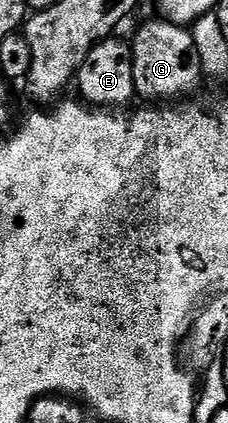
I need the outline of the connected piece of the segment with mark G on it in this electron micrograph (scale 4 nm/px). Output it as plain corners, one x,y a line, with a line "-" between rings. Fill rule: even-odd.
164,18
149,20
131,39
135,93
145,102
173,102
177,95
189,98
203,82
199,51
188,27

